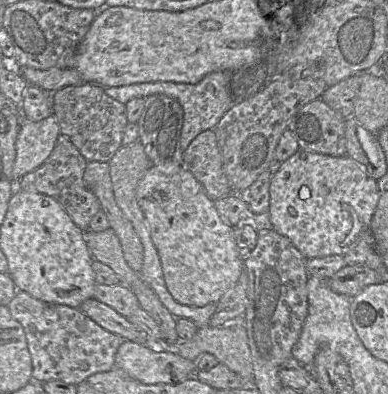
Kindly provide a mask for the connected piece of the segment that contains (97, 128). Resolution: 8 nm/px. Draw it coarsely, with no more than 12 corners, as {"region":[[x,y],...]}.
{"region":[[98,84],[52,93],[62,135],[89,161],[122,147],[126,106]]}

